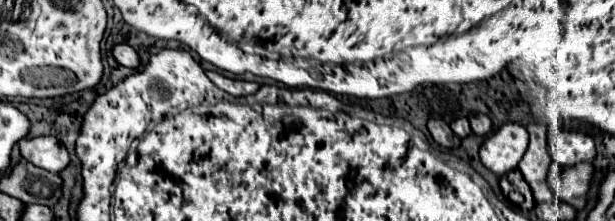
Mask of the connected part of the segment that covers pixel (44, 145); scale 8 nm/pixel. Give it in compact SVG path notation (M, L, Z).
M27 137L19 143L19 151L23 155L23 159L27 159L29 163L47 169L51 173L59 173L67 167L69 163L69 153L65 149L65 145L51 137Z

